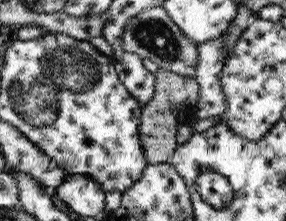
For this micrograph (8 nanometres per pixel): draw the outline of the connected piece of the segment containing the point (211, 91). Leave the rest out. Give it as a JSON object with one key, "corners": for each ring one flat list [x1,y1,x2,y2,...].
{"corners":[[209,40,197,46,199,63,195,65,195,80,199,85,197,118,216,117,225,114,227,104,225,104,225,94,223,94,223,84,221,84,221,71,227,56,221,51,222,41]]}

